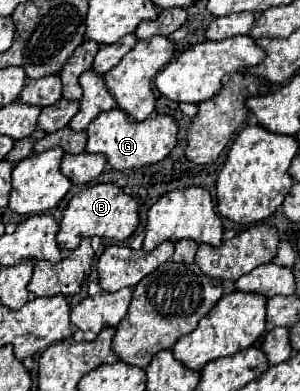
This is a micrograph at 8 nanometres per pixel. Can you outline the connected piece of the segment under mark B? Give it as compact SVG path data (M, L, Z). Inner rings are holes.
M95 184L95 186L89 186L81 194L71 198L71 202L65 208L63 218L61 218L57 242L59 242L59 246L75 250L79 246L79 242L87 236L105 236L105 238L115 238L115 240L127 240L137 230L137 226L139 226L139 204L137 204L137 200L131 194L125 194L123 188L119 188L115 184Z

